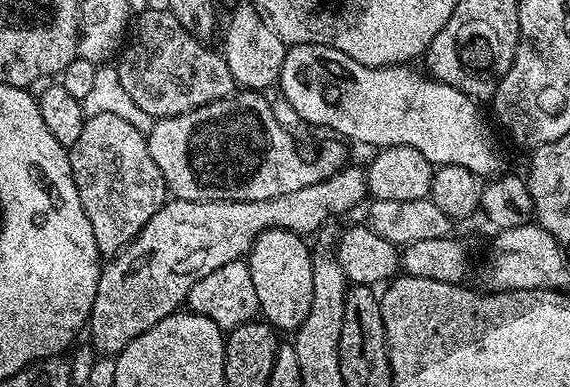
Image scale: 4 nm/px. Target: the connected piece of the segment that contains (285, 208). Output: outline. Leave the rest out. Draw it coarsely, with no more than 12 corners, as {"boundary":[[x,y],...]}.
{"boundary":[[364,168],[265,201],[171,199],[100,270],[113,357],[269,228],[308,236],[366,200]]}

